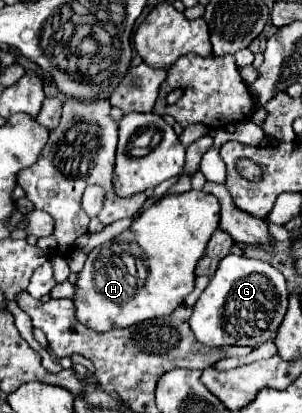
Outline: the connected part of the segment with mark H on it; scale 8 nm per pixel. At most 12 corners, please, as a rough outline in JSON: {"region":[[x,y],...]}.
{"region":[[171,193],[95,247],[75,315],[95,331],[191,293],[219,201]]}

